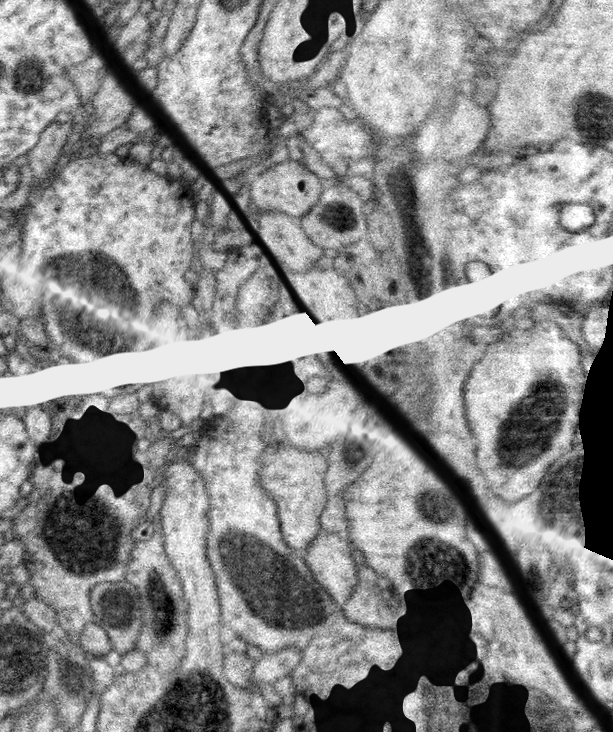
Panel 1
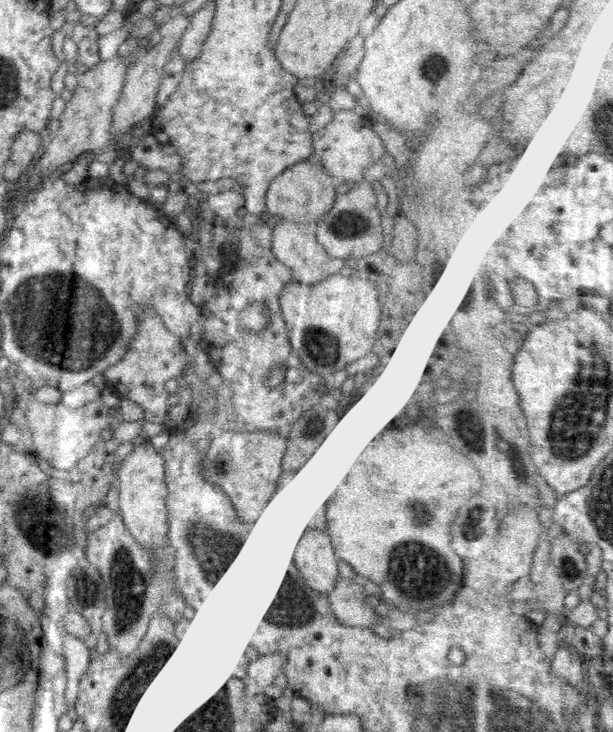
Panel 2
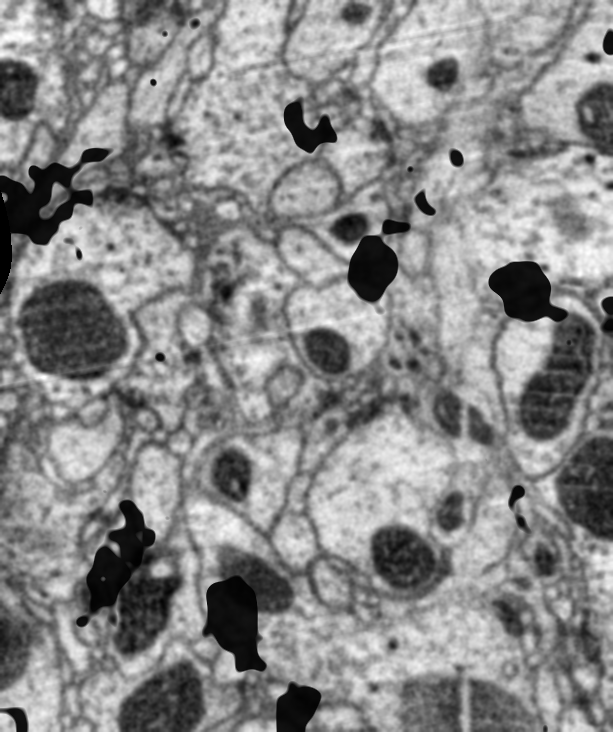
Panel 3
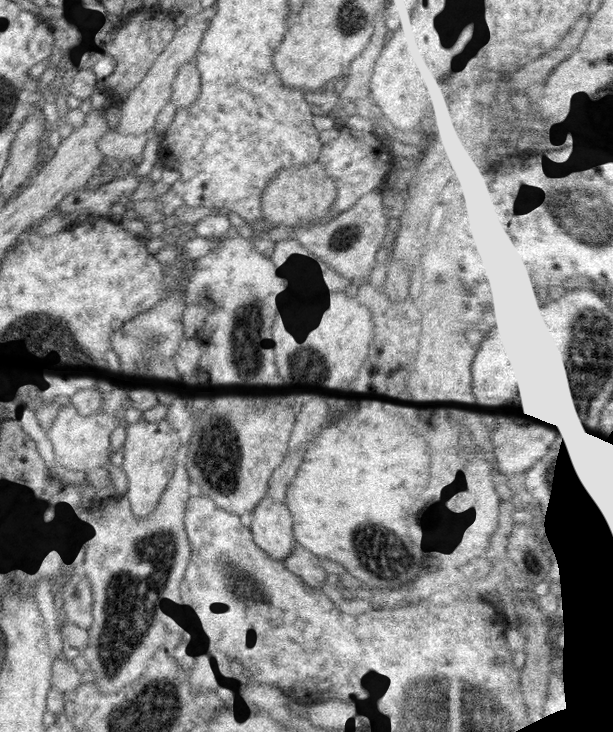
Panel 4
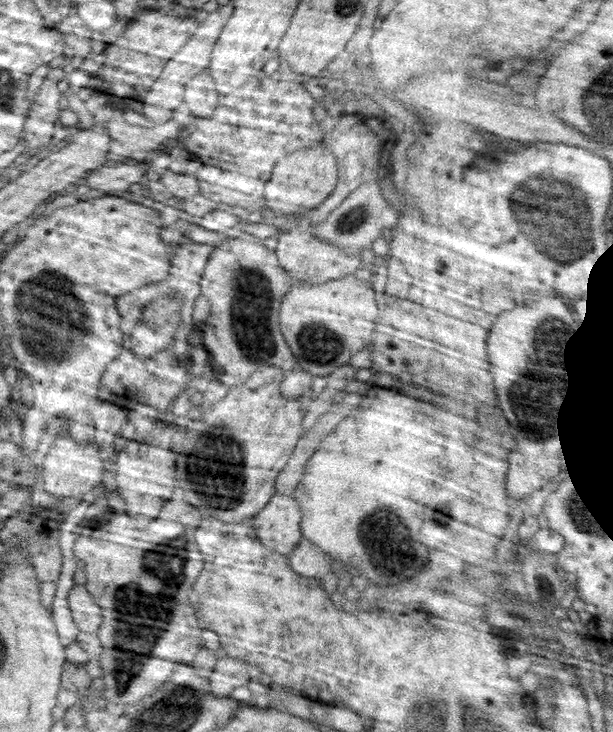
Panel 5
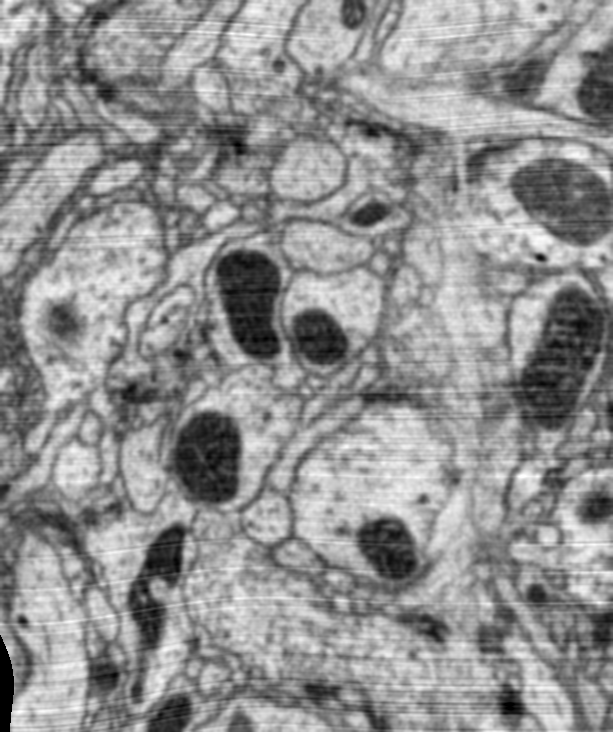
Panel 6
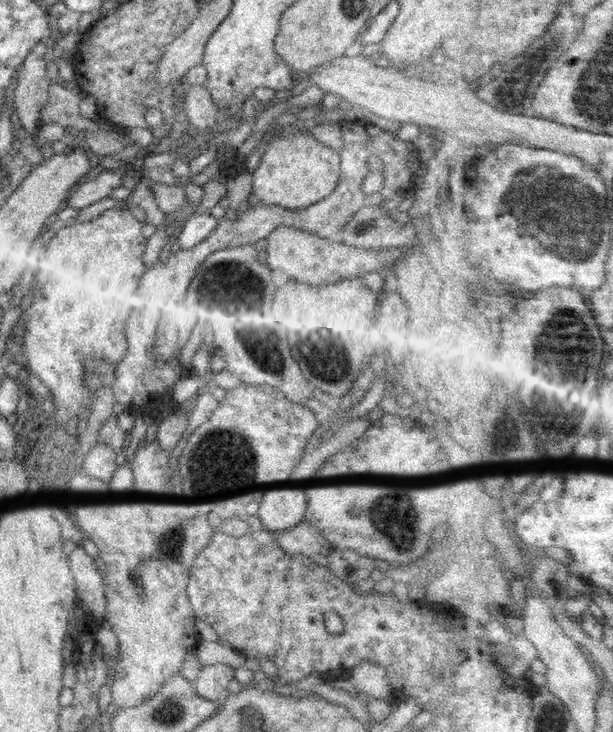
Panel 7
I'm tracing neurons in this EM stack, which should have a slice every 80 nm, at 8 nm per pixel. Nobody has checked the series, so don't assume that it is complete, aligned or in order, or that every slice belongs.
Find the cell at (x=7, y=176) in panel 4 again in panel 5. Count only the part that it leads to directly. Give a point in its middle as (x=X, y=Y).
(x=39, y=130)

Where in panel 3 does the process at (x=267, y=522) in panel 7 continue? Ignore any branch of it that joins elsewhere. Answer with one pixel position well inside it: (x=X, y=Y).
(x=292, y=536)

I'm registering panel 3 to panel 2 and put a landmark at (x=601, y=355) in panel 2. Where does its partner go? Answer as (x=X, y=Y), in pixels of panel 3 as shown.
(x=578, y=340)

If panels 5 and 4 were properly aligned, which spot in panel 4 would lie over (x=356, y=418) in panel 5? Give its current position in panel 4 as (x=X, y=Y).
(x=342, y=427)

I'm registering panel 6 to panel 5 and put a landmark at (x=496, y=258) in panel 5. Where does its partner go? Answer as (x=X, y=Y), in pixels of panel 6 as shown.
(x=511, y=242)

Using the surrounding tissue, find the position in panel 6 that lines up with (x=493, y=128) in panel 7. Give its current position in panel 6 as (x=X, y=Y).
(x=498, y=121)

